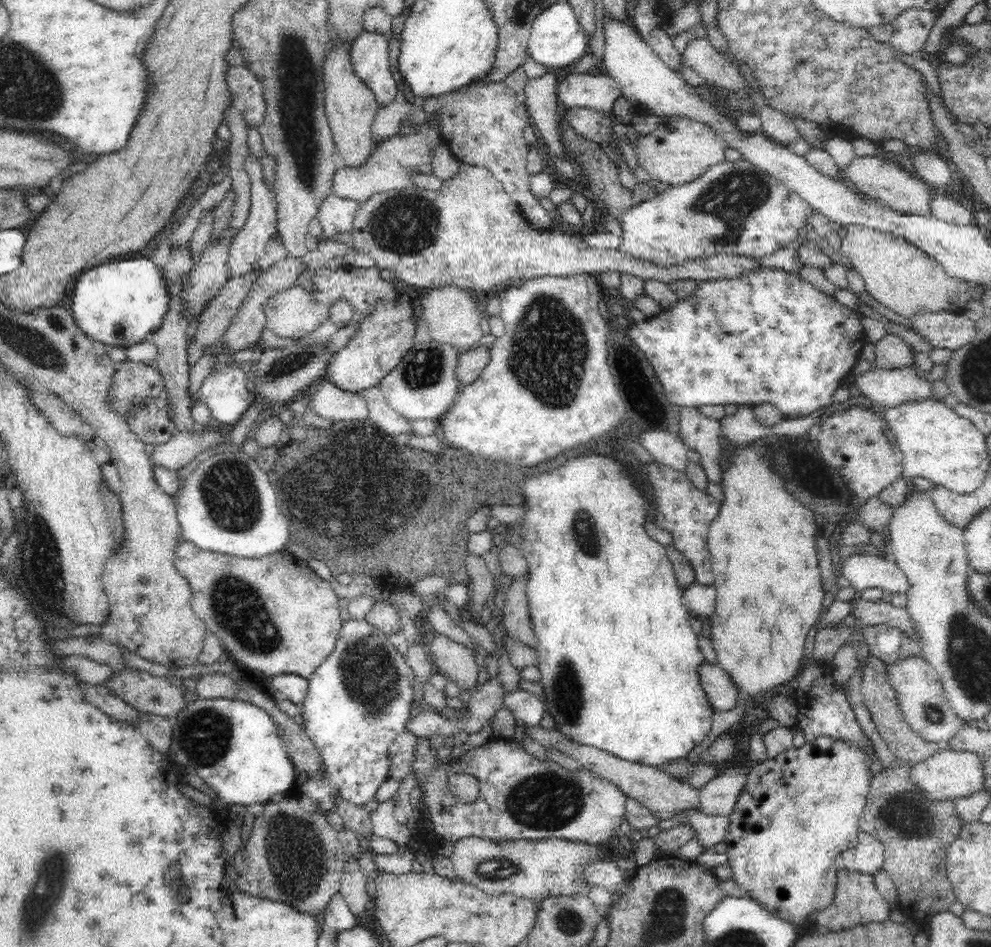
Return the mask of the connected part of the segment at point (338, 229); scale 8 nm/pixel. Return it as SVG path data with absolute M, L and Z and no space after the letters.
M330 192L320 206L316 218L322 228L324 242L339 243L337 235L353 232L354 218L358 212L358 203L342 198Z

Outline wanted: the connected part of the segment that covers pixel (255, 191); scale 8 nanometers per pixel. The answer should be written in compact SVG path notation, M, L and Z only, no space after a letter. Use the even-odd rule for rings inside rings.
M250 153L245 158L245 169L251 186L251 207L249 216L243 228L236 233L234 242L230 246L230 256L228 261L228 271L232 277L240 277L251 273L251 269L256 266L256 262L265 255L265 246L271 237L277 233L277 203L275 193L264 185L262 177L262 167L256 157Z

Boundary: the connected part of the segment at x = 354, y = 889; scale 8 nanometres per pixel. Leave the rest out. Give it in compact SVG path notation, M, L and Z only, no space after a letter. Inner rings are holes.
M355 856L345 858L339 893L356 917L361 916L364 910L369 910L371 905L371 896L366 891L367 876L362 872L358 858Z

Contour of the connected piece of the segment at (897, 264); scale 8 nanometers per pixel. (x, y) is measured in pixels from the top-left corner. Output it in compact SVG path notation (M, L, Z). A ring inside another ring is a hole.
M860 226L842 228L849 230L841 242L844 261L852 262L848 266L854 266L854 270L864 278L867 293L872 298L900 316L912 320L920 311L958 313L973 299L968 282L951 278L937 260L902 238Z

